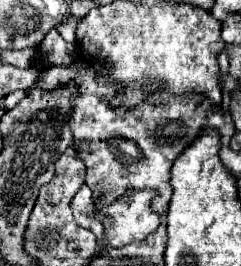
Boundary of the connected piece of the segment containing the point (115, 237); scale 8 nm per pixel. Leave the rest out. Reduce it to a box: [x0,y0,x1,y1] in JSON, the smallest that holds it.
[105,190,161,246]

